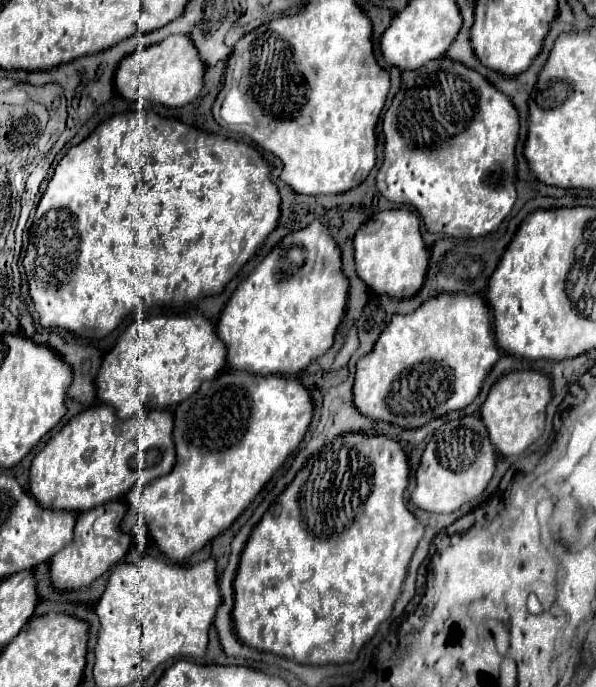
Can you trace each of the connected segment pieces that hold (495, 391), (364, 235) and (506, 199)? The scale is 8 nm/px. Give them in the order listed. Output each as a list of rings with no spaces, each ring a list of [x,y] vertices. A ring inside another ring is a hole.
[[[514,371],[502,375],[490,389],[484,405],[480,407],[480,419],[488,429],[488,437],[494,449],[506,457],[518,455],[528,449],[542,433],[546,423],[546,405],[552,399],[550,379],[538,371]]]
[[[410,209],[380,211],[354,235],[356,273],[368,289],[380,295],[408,299],[420,291],[428,271],[428,253],[420,235],[418,217]]]
[[[448,57],[402,73],[400,91],[384,113],[384,163],[378,169],[378,191],[392,203],[412,205],[424,219],[428,233],[476,239],[498,229],[516,201],[514,147],[518,141],[518,113],[510,97],[490,85],[480,73]]]

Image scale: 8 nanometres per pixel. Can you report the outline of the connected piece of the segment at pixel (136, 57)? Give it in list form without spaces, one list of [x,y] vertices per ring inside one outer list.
[[[172,35],[162,43],[144,47],[128,57],[124,57],[116,69],[114,85],[118,93],[126,99],[144,99],[166,107],[182,107],[194,101],[202,89],[204,63],[200,61],[196,47],[184,35]]]

